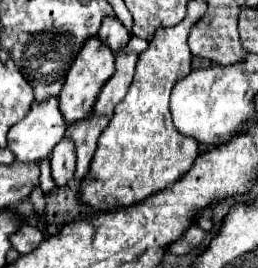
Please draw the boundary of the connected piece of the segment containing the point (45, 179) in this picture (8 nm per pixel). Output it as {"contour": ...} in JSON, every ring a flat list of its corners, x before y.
{"contour":[[46,157,46,159,38,161,38,165,40,165,40,187,46,193,46,191,50,191,50,189,56,187,56,183,52,179,52,171,50,171,50,159]]}

